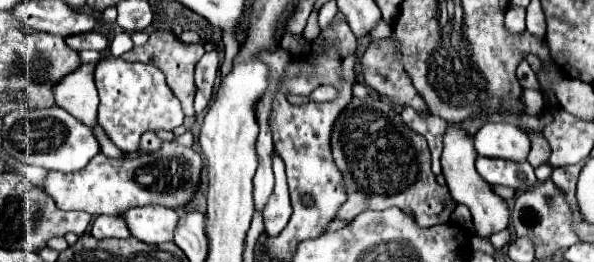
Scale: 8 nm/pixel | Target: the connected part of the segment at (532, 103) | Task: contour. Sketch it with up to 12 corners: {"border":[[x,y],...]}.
{"border":[[533,89],[523,91],[527,115],[539,115],[545,107],[543,93]]}

